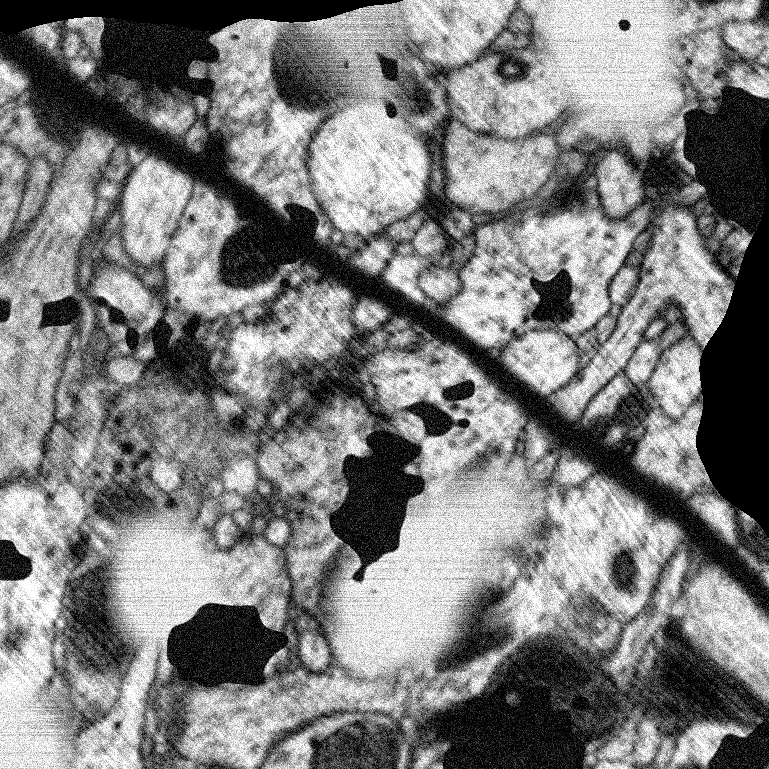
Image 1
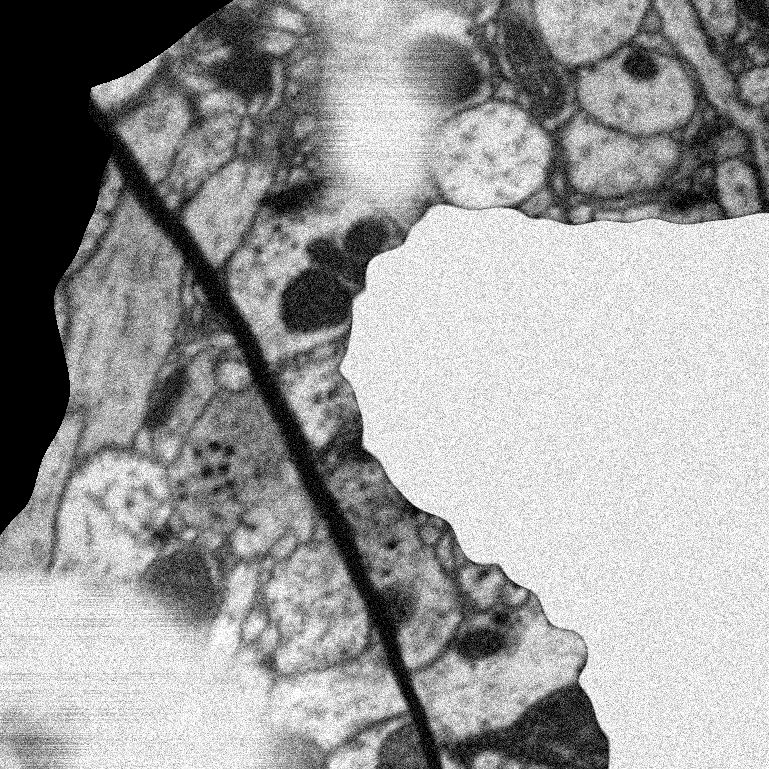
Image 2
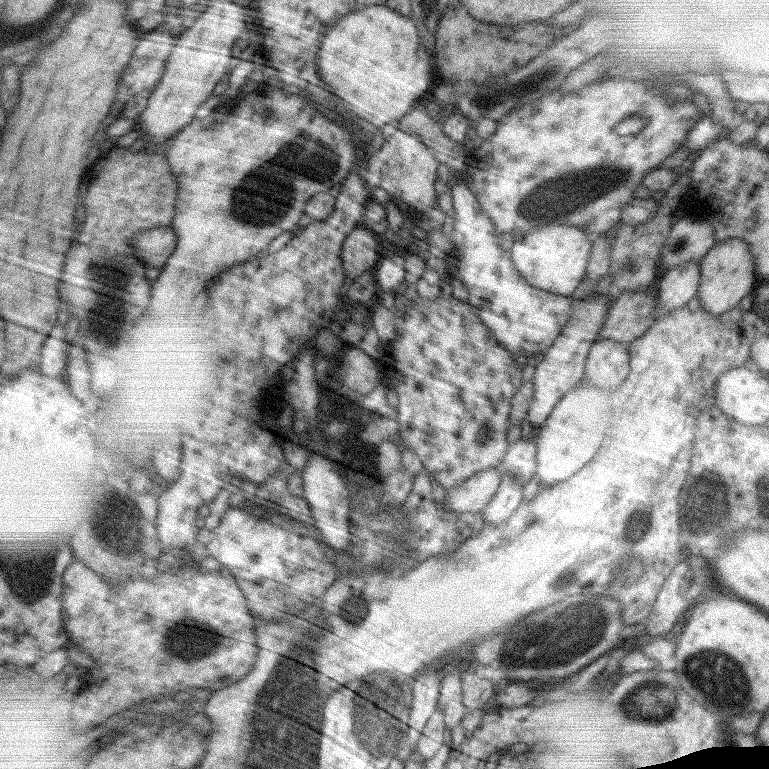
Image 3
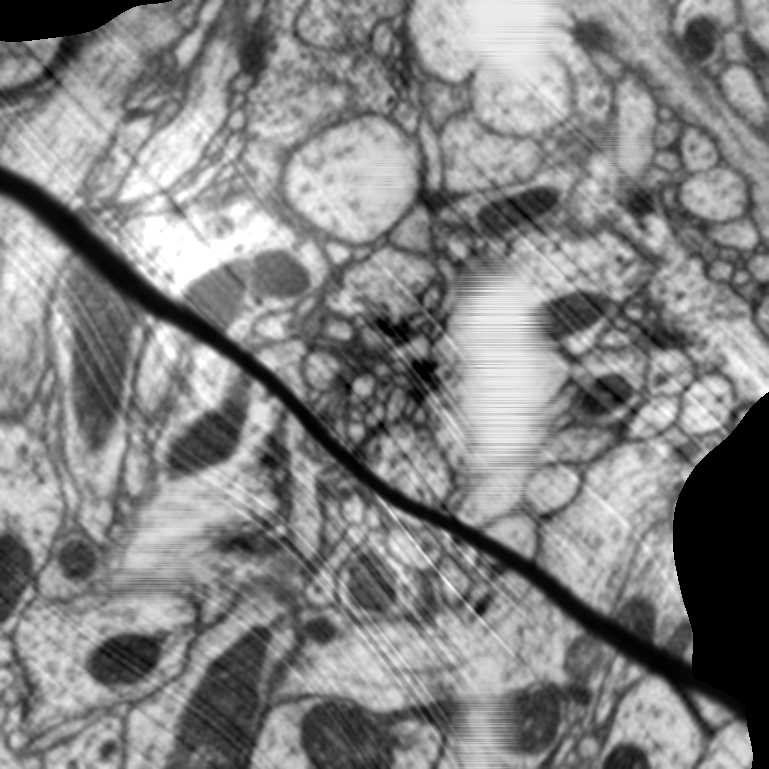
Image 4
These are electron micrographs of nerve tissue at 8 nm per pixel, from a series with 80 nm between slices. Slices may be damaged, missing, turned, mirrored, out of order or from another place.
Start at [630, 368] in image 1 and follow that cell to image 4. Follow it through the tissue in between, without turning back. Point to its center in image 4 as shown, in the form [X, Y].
[653, 417]

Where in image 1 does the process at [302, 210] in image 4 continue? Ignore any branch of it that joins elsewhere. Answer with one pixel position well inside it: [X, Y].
[370, 164]

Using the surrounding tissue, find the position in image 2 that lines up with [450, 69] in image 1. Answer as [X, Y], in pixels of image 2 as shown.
[584, 64]

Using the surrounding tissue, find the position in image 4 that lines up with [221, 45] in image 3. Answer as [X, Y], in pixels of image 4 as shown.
[194, 146]

